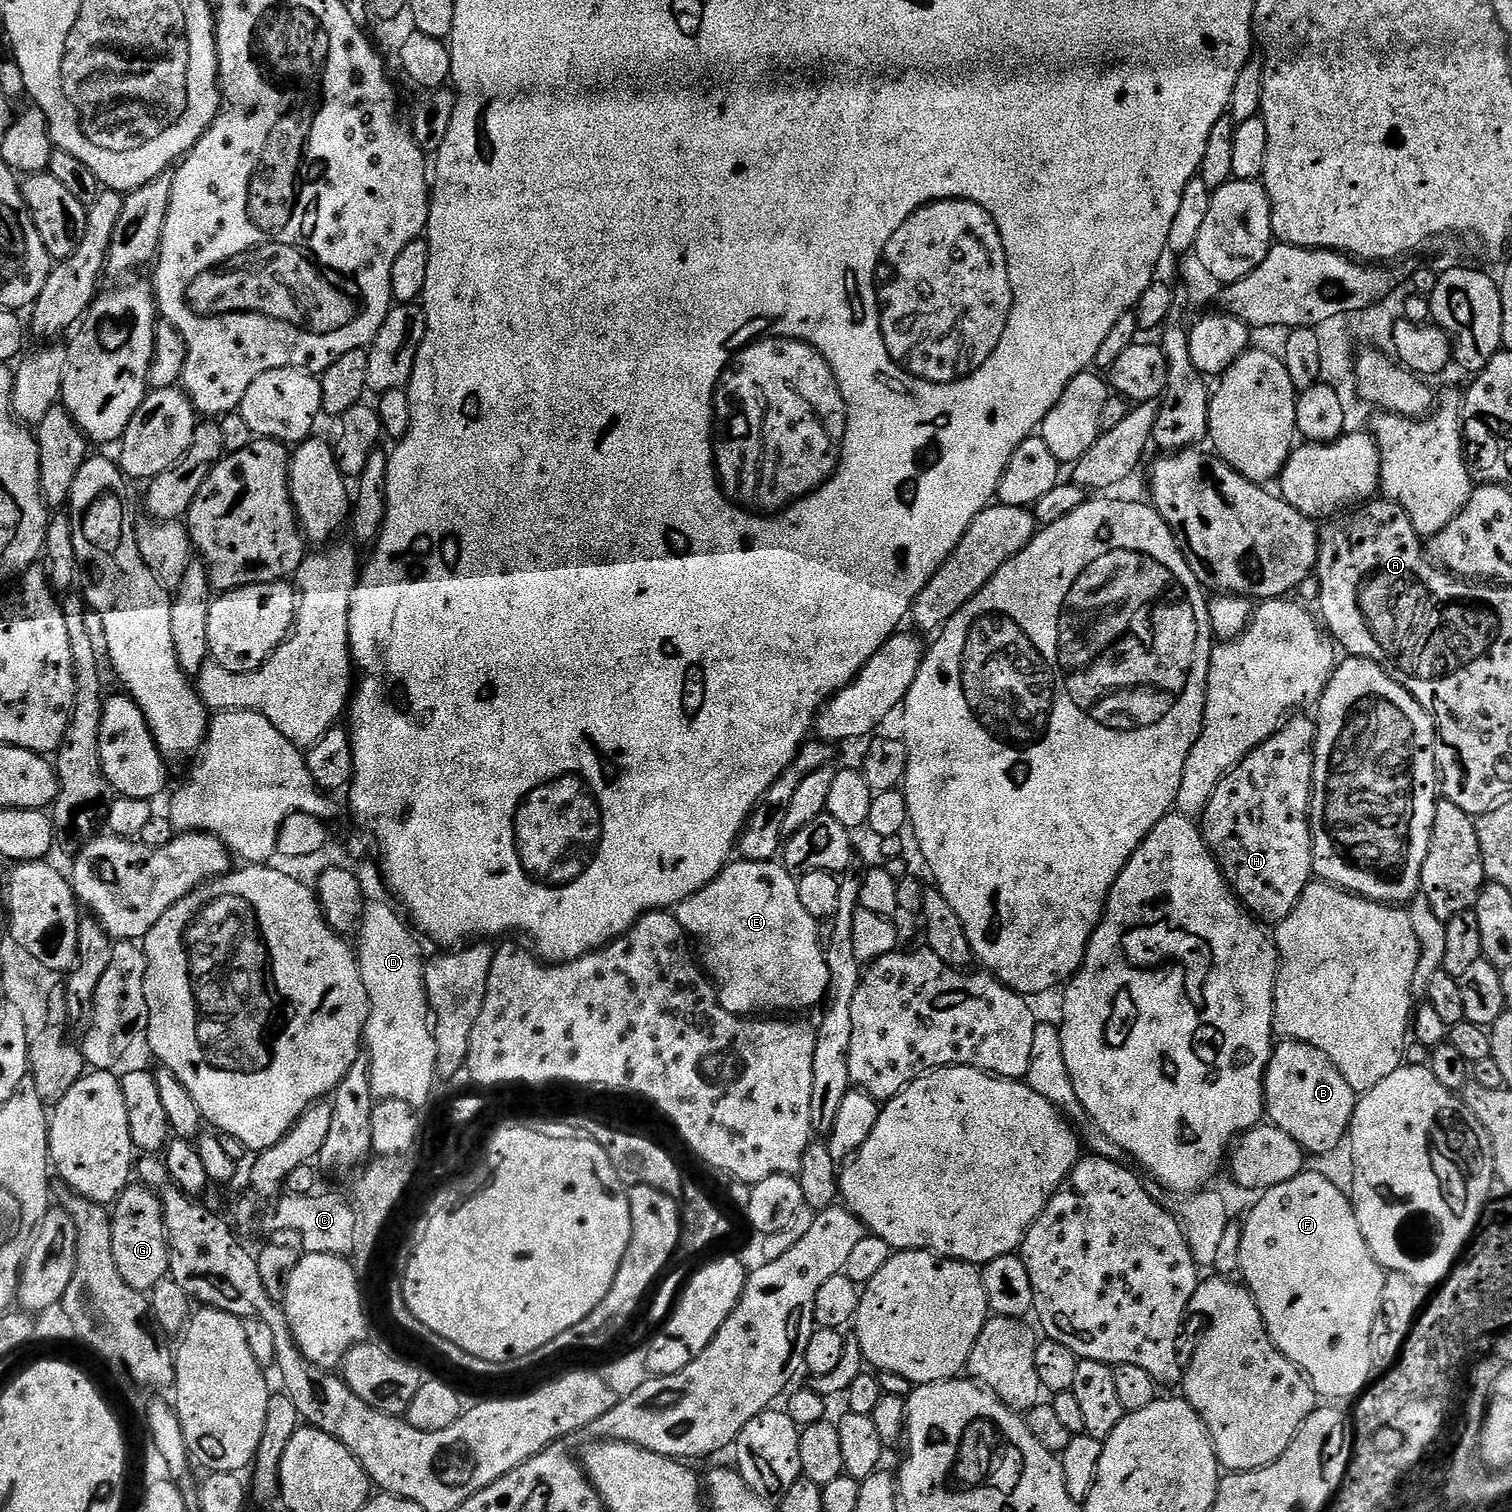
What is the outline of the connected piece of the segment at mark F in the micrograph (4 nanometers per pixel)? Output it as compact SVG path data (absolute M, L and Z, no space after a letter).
M1305 1170L1290 1178L1290 1182L1263 1189L1259 1196L1260 1201L1242 1220L1240 1276L1243 1283L1252 1293L1274 1346L1308 1377L1317 1397L1325 1396L1328 1402L1351 1401L1373 1379L1370 1334L1380 1308L1385 1269L1370 1254L1366 1238L1362 1238L1349 1193L1322 1173Z

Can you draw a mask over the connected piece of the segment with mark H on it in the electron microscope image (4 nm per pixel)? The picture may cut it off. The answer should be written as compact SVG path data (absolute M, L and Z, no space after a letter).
M1304 714L1289 716L1275 734L1266 738L1239 766L1220 779L1199 821L1200 831L1204 834L1208 849L1219 862L1220 871L1228 879L1228 884L1240 899L1240 903L1257 921L1269 924L1268 926L1278 925L1288 917L1314 876L1310 805L1316 722L1311 715L1300 715Z

